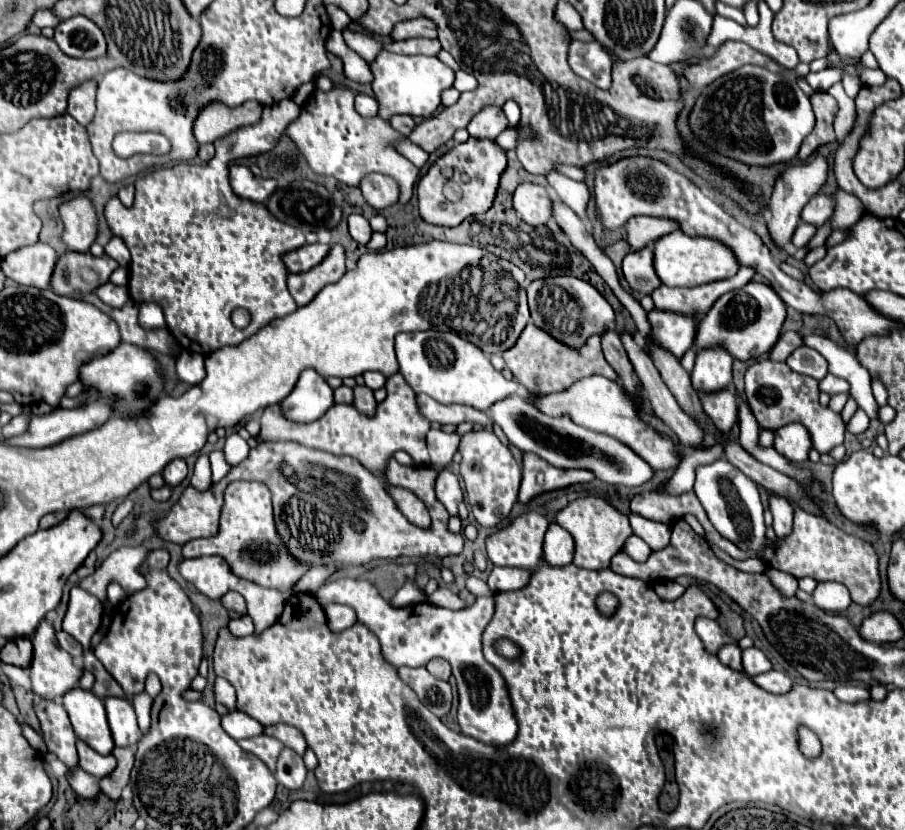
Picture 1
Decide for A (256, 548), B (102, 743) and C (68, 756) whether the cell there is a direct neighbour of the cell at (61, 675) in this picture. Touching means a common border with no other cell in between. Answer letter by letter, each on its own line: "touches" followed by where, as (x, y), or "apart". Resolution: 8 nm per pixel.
A: apart
B: touches (69, 690)
C: touches (48, 698)

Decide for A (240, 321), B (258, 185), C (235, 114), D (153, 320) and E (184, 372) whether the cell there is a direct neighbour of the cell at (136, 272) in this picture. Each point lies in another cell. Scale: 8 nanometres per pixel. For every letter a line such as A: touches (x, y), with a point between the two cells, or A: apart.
A: touches (233, 322)
B: touches (235, 192)
C: touches (241, 126)
D: touches (159, 306)
E: touches (193, 352)

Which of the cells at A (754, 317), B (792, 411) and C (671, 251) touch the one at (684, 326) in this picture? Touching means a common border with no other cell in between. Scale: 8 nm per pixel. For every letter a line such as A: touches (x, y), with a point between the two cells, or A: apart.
A: touches (694, 334)
B: apart
C: apart

